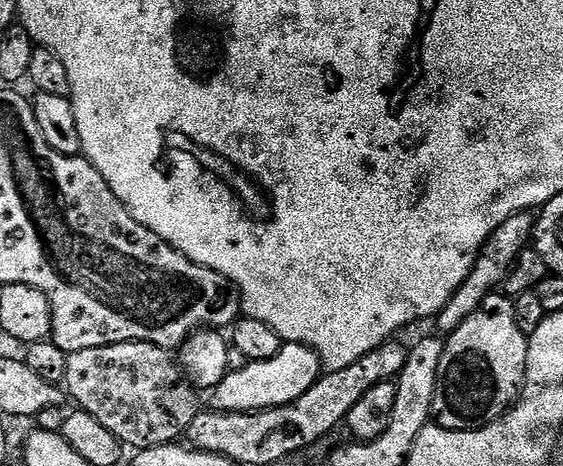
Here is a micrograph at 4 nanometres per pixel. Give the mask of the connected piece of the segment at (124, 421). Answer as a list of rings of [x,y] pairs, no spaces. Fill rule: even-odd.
[[[115,343],[114,345],[106,345],[98,349],[82,349],[81,351],[73,351],[68,355],[66,361],[66,373],[62,382],[63,390],[66,392],[67,398],[76,402],[75,406],[79,410],[90,413],[90,417],[94,417],[98,421],[98,425],[106,425],[106,429],[110,429],[110,433],[114,433],[114,437],[120,439],[121,444],[128,449],[143,449],[146,447],[160,447],[163,443],[176,443],[177,440],[187,432],[190,421],[194,421],[194,417],[202,410],[198,391],[188,383],[187,378],[181,371],[179,362],[174,358],[171,350],[159,347],[153,343]]]

